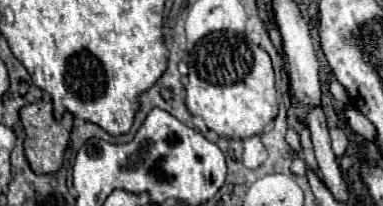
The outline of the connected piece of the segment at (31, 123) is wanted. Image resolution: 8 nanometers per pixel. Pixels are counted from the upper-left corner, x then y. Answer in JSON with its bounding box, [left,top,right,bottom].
[21,101,73,175]

